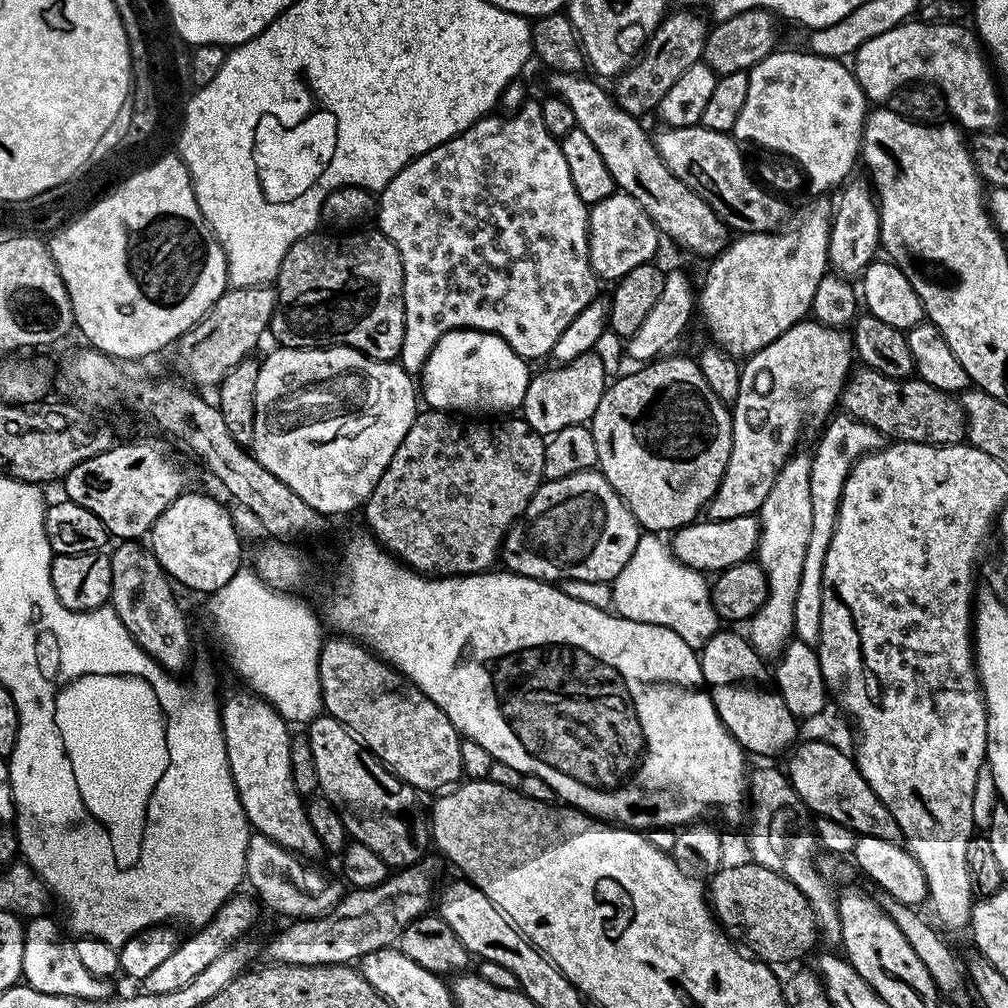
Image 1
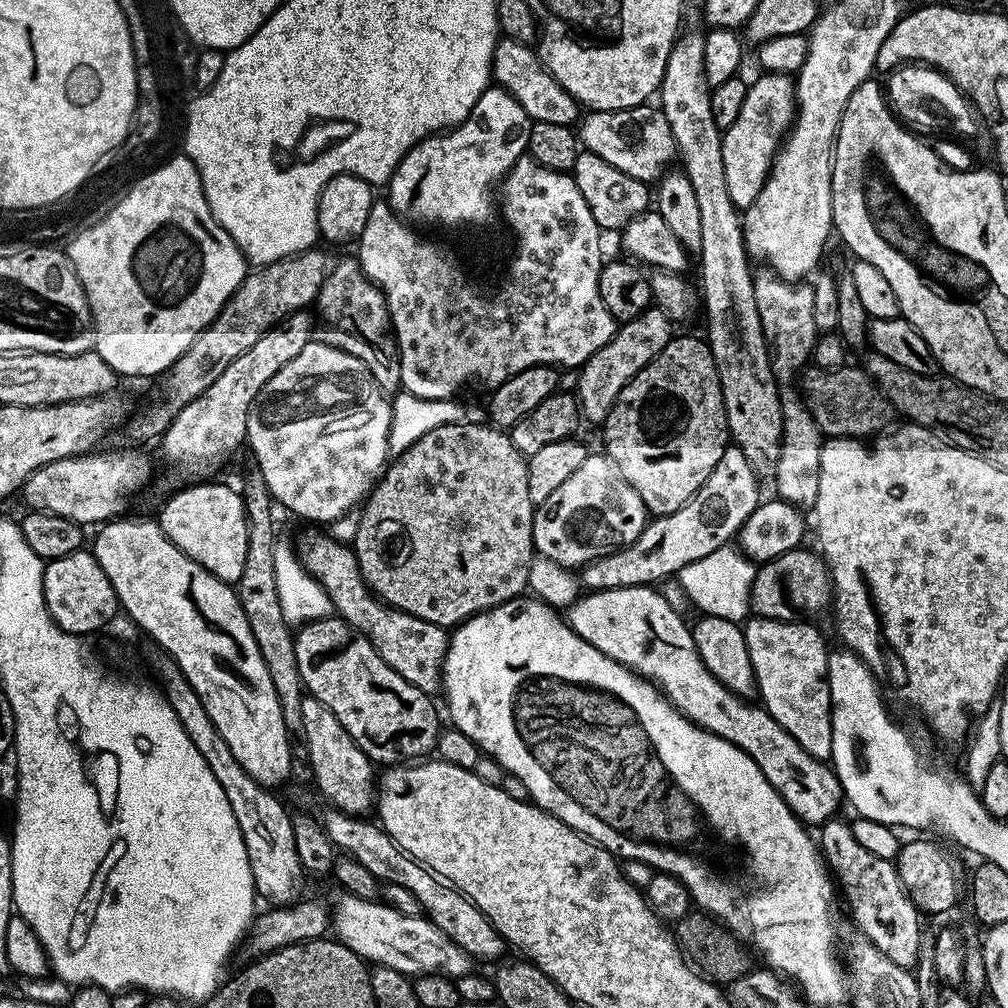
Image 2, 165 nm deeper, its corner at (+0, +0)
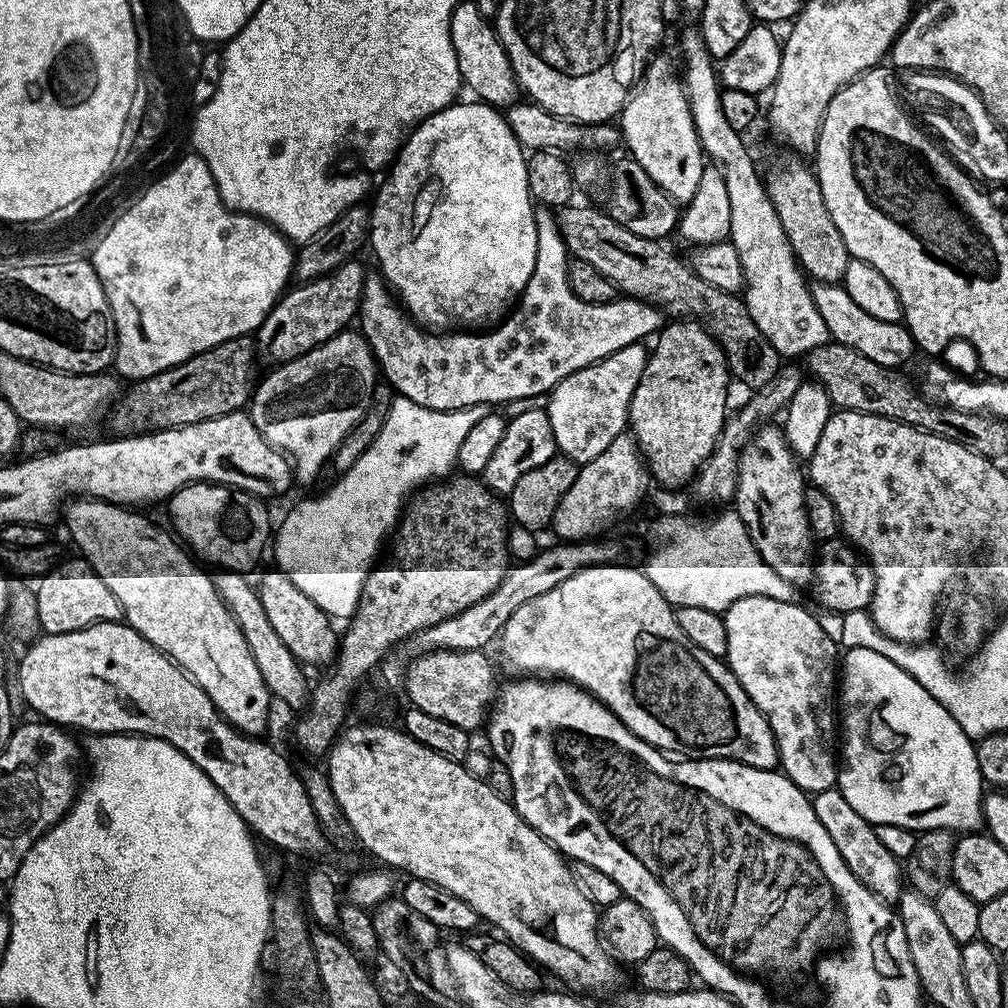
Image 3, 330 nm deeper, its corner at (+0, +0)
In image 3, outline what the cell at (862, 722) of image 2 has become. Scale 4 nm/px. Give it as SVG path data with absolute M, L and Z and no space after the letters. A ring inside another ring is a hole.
M847 649L838 664L838 716L842 721L842 763L838 768L838 787L840 793L846 798L846 802L850 802L850 806L854 806L854 810L858 810L862 818L869 820L874 826L878 824L902 826L917 834L939 828L947 828L953 833L964 834L975 832L981 827L986 785L980 779L973 741L962 730L962 726L954 722L950 710L946 710L946 706L942 706L942 702L938 702L938 698L934 698L930 690L922 690L922 686L918 686L918 682L914 682L914 678L910 678L906 670L902 670L894 662L890 662L890 658L874 650Z

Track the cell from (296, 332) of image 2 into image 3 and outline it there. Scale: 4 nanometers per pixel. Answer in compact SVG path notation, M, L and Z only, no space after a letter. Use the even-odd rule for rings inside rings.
M356 258L350 259L328 276L320 276L317 280L296 286L300 288L285 291L254 333L254 343L261 361L269 360L269 365L279 366L285 360L298 358L345 331L351 325L348 323L357 319L366 275L366 269L358 261Z

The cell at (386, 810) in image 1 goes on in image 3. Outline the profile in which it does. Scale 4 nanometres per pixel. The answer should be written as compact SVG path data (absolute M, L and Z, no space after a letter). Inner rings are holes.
M227 570L217 571L214 576L218 594L230 610L234 622L238 622L246 638L246 646L250 646L250 654L254 654L254 662L266 682L269 693L275 699L277 696L286 707L303 710L308 707L310 699L310 680L308 684L307 678L304 677L305 669L300 661L294 658L294 654L290 654L290 650L286 650L286 642L282 642L274 626L270 626L270 618L266 618L266 610L260 601L260 593L254 587L253 581L251 584L248 579L245 573Z

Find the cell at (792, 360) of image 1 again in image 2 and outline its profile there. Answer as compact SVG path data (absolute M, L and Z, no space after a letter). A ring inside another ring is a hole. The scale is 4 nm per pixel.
M729 446L722 458L718 458L718 466L710 478L706 478L700 489L681 508L674 510L674 514L649 519L634 542L583 565L578 572L581 585L601 592L607 588L656 586L675 577L688 563L706 558L739 533L740 527L762 502L759 483L750 462L746 462L746 454L742 454L740 448Z

